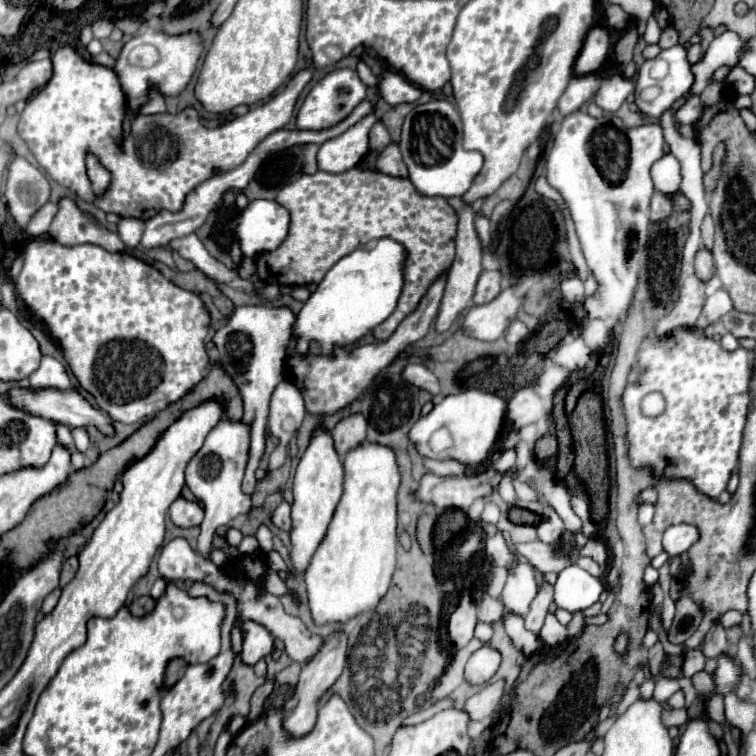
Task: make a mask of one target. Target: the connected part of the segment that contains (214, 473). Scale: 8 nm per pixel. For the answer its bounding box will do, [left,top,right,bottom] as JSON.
[186,418,252,558]

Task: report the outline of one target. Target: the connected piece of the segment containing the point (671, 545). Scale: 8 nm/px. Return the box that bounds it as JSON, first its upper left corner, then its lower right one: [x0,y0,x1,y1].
[664,524,698,558]

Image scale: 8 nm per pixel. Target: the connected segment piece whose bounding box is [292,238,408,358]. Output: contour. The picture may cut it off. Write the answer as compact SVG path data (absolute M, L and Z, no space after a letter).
M380 238L372 248L358 248L340 258L318 284L318 288L304 302L292 324L294 352L302 358L310 354L310 344L318 342L320 354L332 356L334 346L354 344L372 328L382 324L396 308L404 288L406 250L392 238Z

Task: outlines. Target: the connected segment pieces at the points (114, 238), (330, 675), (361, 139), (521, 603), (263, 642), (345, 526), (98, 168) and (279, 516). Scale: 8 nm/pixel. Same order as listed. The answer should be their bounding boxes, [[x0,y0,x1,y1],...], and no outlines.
[[48,198,124,252],[284,632,348,736],[318,114,376,172],[502,564,538,614],[242,622,274,666],[306,442,400,624],[86,152,110,196],[272,512,292,530]]

